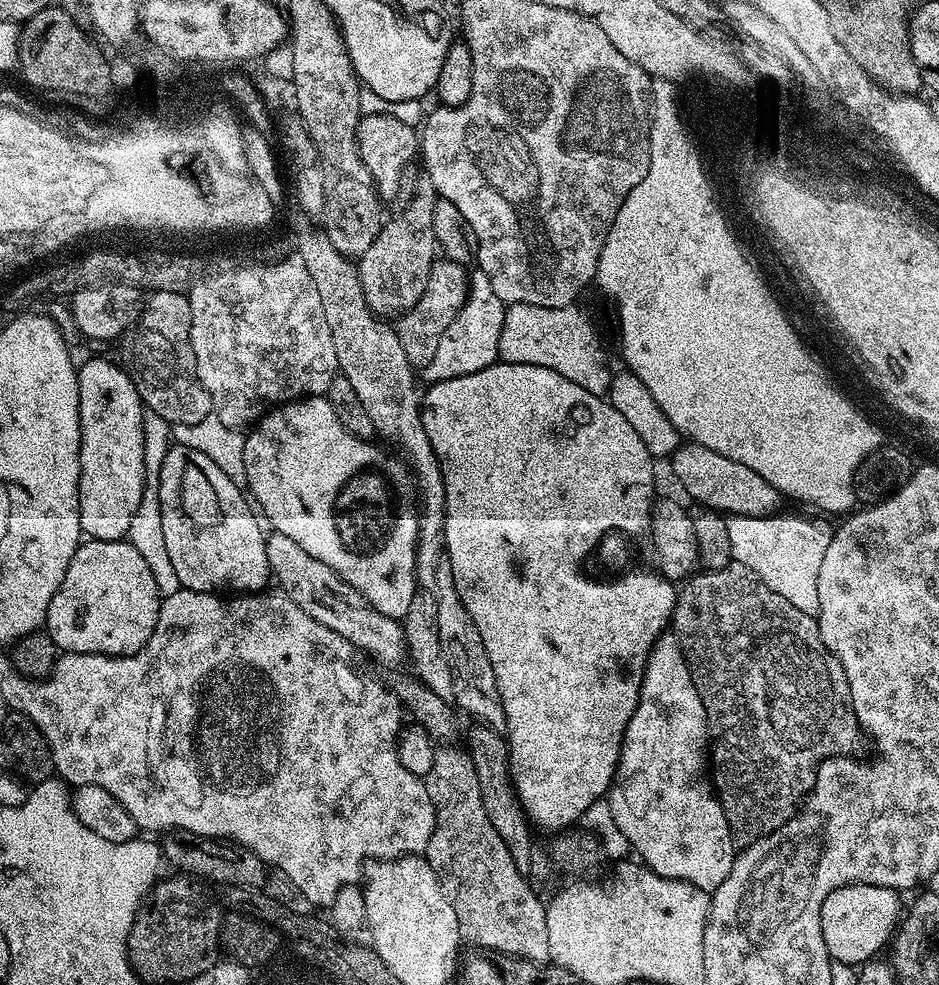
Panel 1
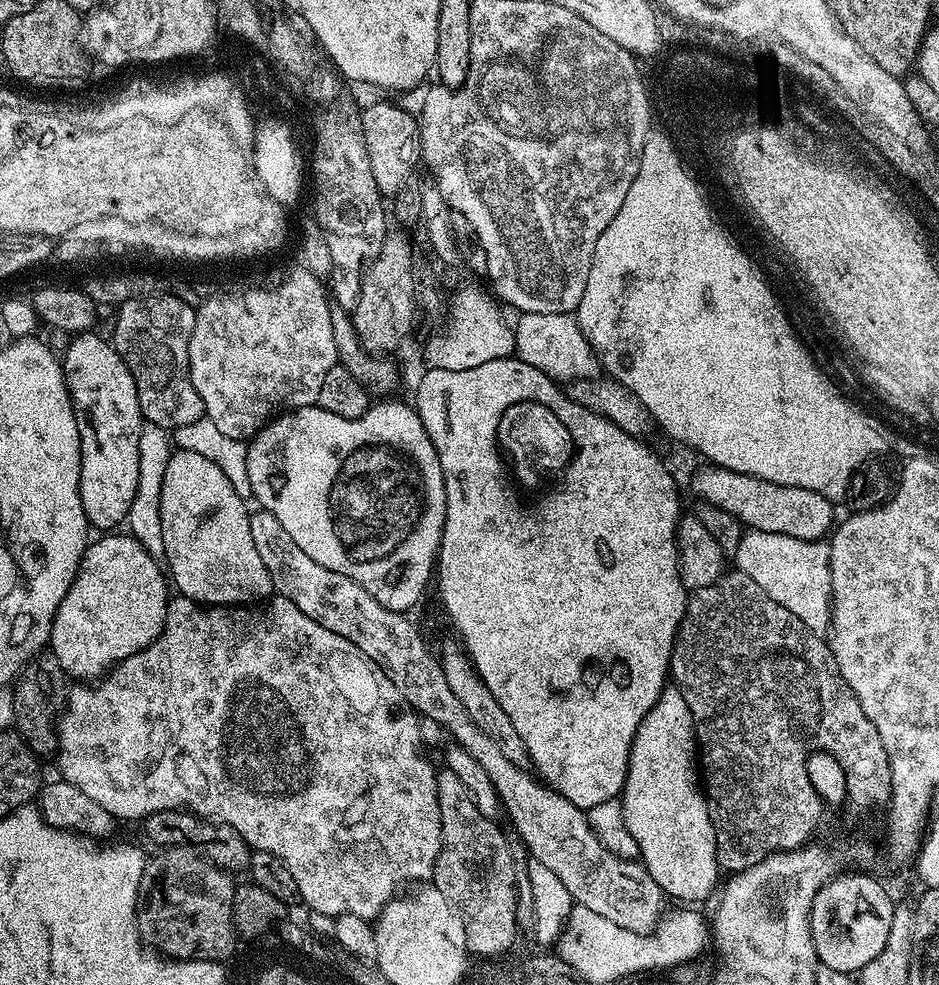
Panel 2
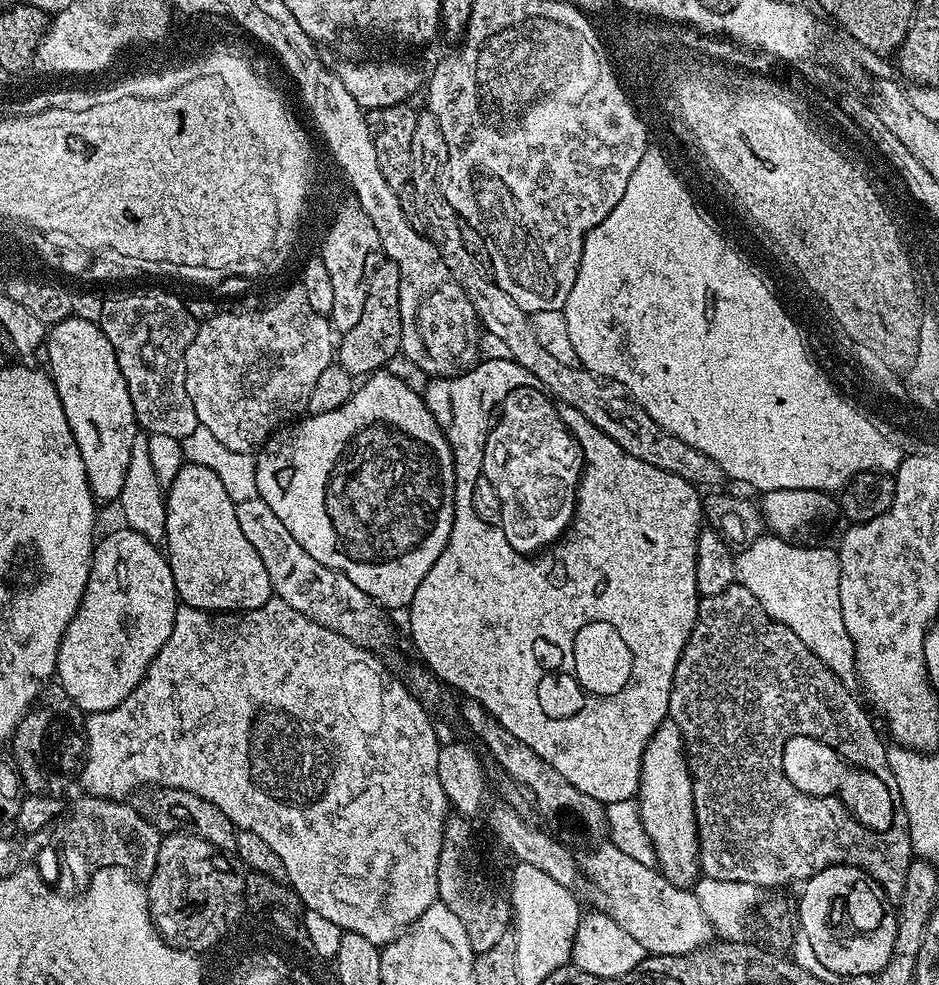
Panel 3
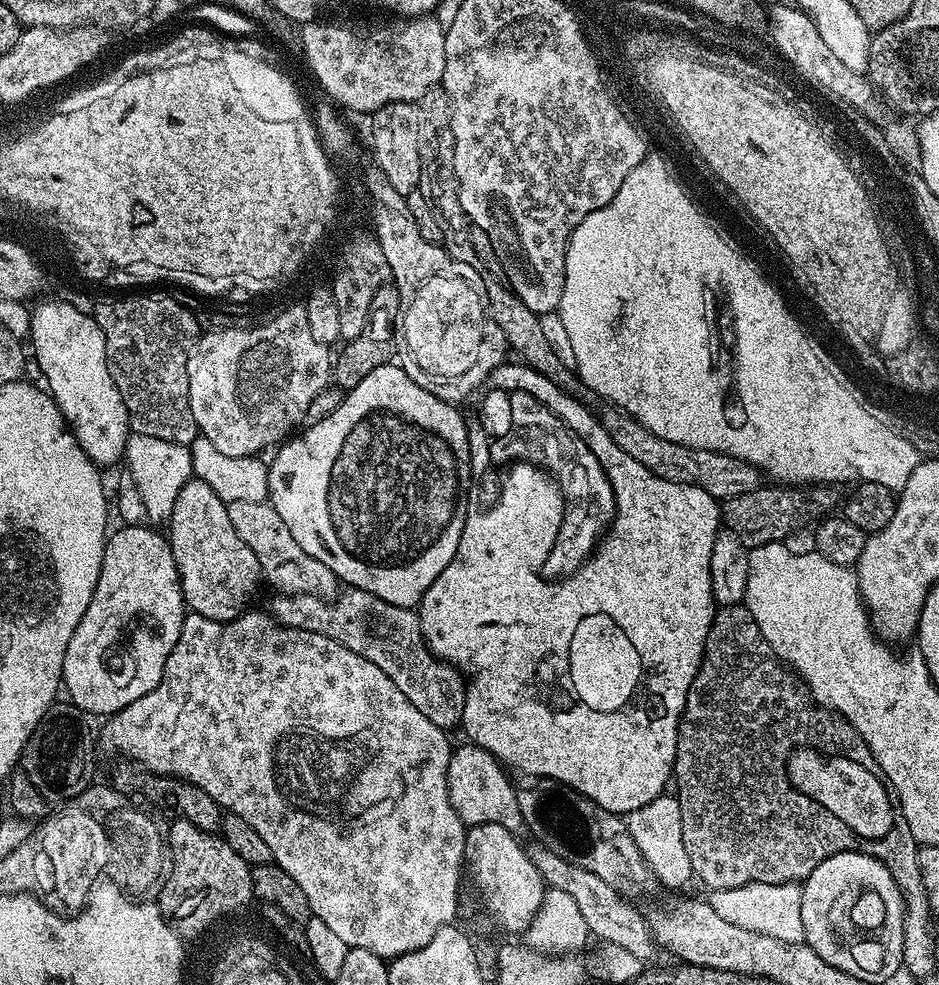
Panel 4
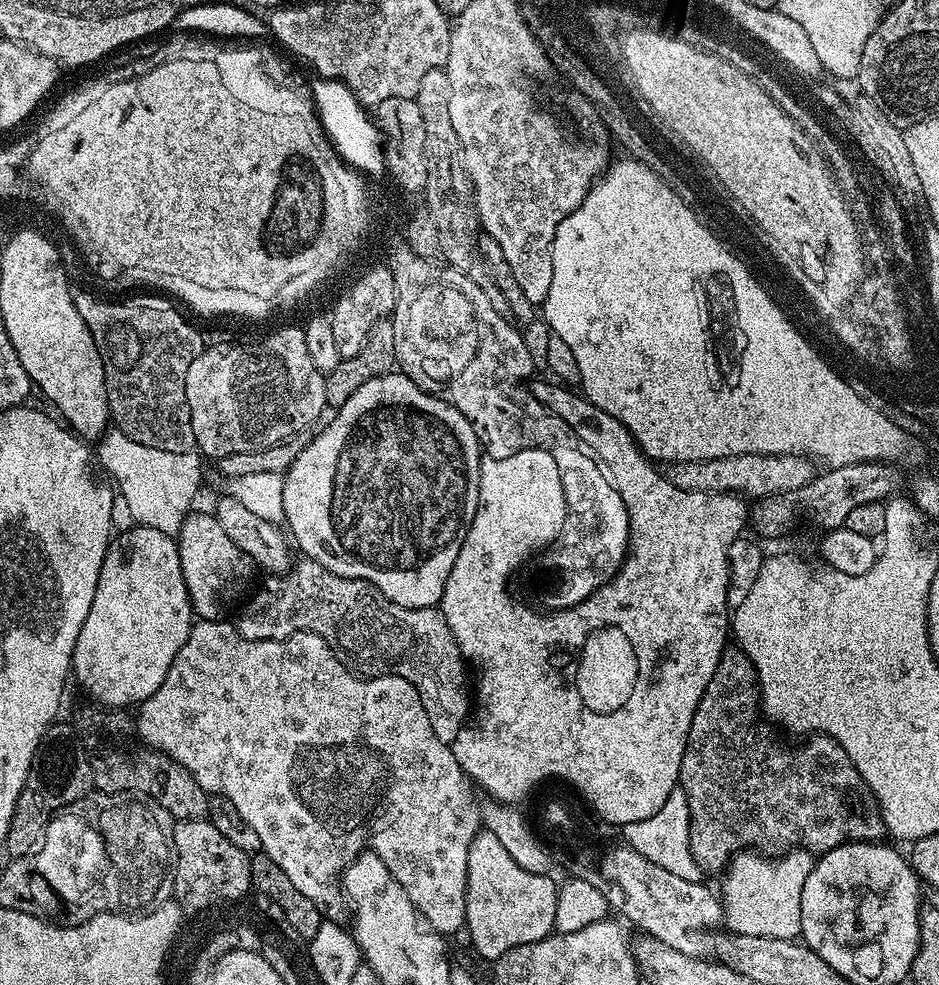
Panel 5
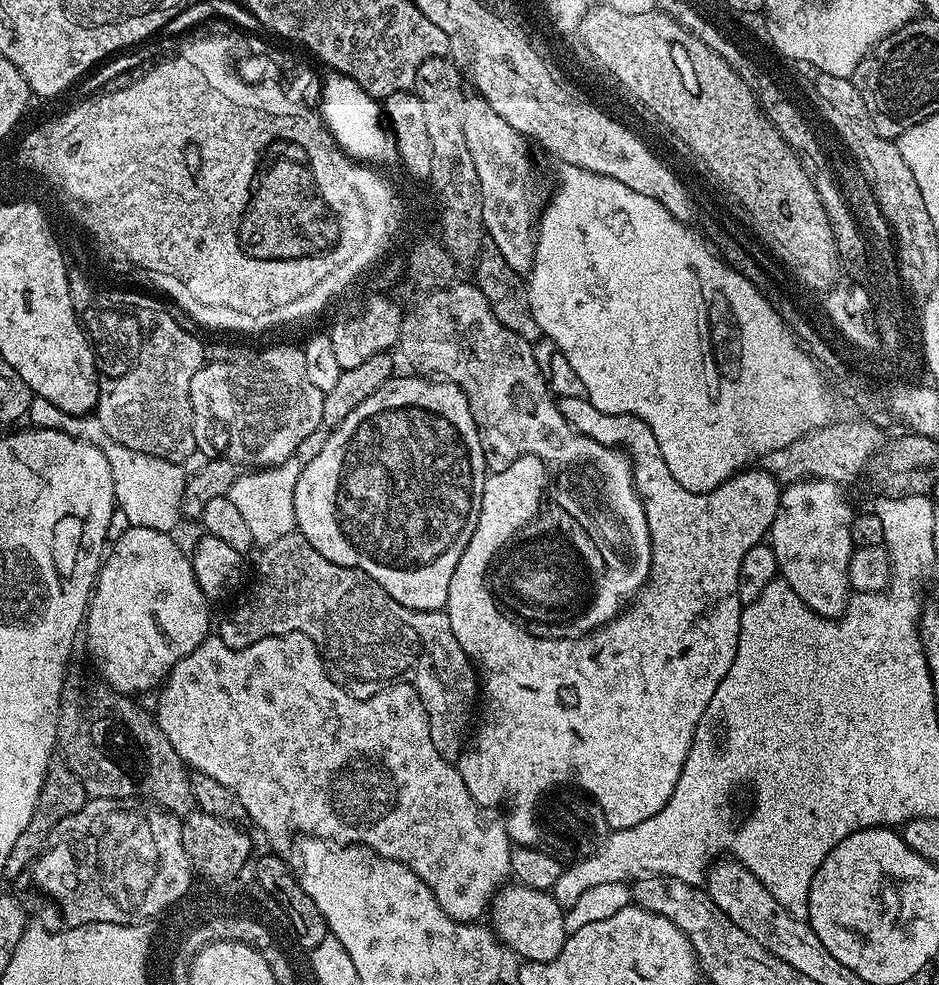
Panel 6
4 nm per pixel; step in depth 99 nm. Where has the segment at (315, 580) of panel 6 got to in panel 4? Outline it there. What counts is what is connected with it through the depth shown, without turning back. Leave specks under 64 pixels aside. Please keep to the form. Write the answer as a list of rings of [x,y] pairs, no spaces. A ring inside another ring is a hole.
[[[351,586],[345,587],[335,598],[310,594],[276,594],[273,597],[270,615],[277,624],[326,634],[334,638],[334,642],[346,646],[346,650],[354,650],[354,654],[366,658],[366,662],[374,662],[434,726],[452,730],[455,724],[457,727],[461,723],[466,681],[457,668],[439,660],[428,649],[419,615],[413,609],[382,602],[382,598]]]

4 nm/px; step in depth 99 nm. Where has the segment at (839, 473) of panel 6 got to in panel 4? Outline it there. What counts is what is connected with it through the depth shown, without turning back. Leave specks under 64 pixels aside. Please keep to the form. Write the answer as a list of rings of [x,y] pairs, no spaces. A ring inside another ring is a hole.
[[[604,406],[604,409],[599,409],[598,415],[602,426],[608,431],[614,443],[622,446],[622,450],[626,450],[626,454],[630,454],[630,458],[634,458],[634,462],[642,462],[642,466],[646,466],[646,470],[658,474],[658,478],[666,478],[670,482],[678,482],[686,486],[698,486],[702,490],[706,490],[706,494],[710,494],[715,500],[721,502],[734,498],[738,494],[750,494],[750,490],[758,490],[762,487],[760,469],[750,462],[742,462],[742,458],[734,458],[730,454],[722,454],[714,450],[698,450],[690,446],[682,446],[678,442],[666,442],[666,438],[658,438],[658,434],[646,430],[646,426],[642,426],[634,417],[627,416],[625,412],[615,406]]]

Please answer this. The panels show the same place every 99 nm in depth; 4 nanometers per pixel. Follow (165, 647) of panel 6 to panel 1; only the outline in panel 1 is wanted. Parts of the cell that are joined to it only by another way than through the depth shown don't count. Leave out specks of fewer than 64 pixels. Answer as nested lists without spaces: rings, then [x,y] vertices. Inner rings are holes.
[[[85,539],[78,546],[74,558],[70,558],[70,566],[66,566],[66,578],[62,578],[58,594],[50,598],[46,631],[61,653],[96,652],[99,656],[129,656],[142,650],[150,634],[154,634],[161,599],[150,566],[146,566],[142,554],[138,554],[127,539]]]

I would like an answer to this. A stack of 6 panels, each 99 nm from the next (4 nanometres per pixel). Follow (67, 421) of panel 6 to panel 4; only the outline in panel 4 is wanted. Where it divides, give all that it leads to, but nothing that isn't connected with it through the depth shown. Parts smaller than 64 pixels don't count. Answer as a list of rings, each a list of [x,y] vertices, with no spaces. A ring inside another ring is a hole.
[[[132,432],[126,442],[123,463],[128,464],[131,484],[138,494],[142,494],[142,506],[146,506],[148,520],[156,526],[167,525],[178,498],[178,490],[193,479],[189,445],[165,442],[162,438],[150,438],[150,434]]]

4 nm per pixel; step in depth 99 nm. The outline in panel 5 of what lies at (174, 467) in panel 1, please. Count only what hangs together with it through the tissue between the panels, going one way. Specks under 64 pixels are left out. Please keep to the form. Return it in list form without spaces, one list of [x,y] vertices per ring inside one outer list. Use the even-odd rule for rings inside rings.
[[[196,510],[185,517],[175,542],[192,611],[199,619],[219,620],[225,615],[223,612],[227,608],[235,609],[249,595],[253,587],[252,559],[242,550],[238,550],[238,546],[234,546],[232,539],[226,535],[226,530],[222,530],[222,522],[218,522],[218,518],[211,511]]]

